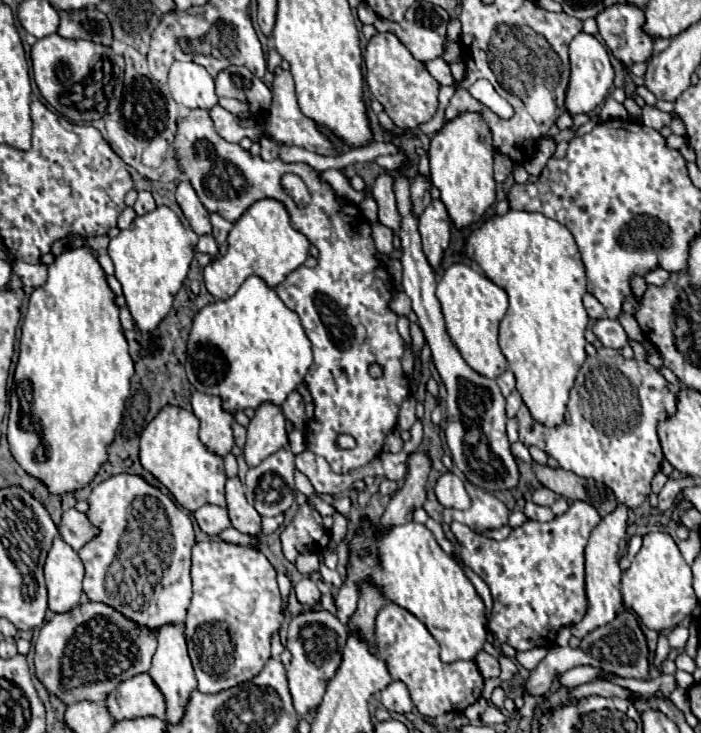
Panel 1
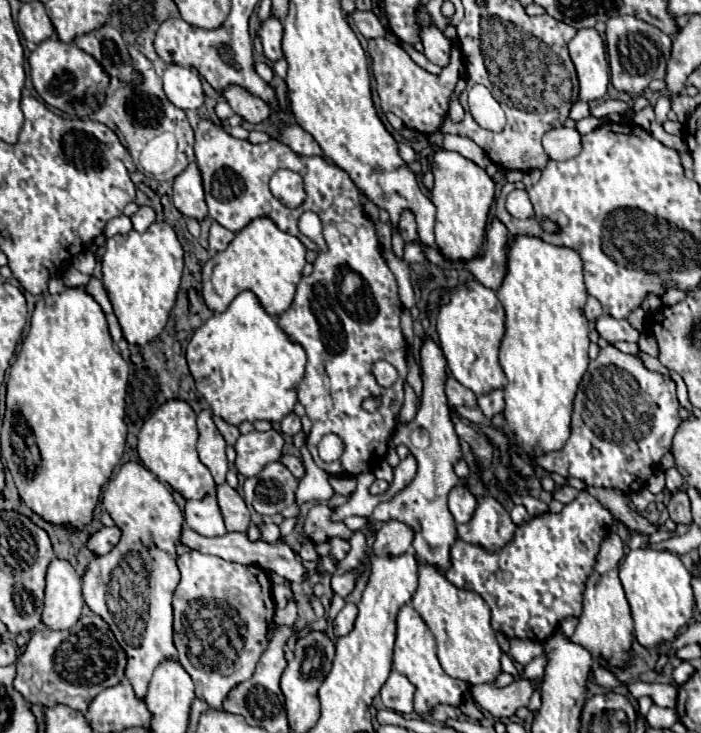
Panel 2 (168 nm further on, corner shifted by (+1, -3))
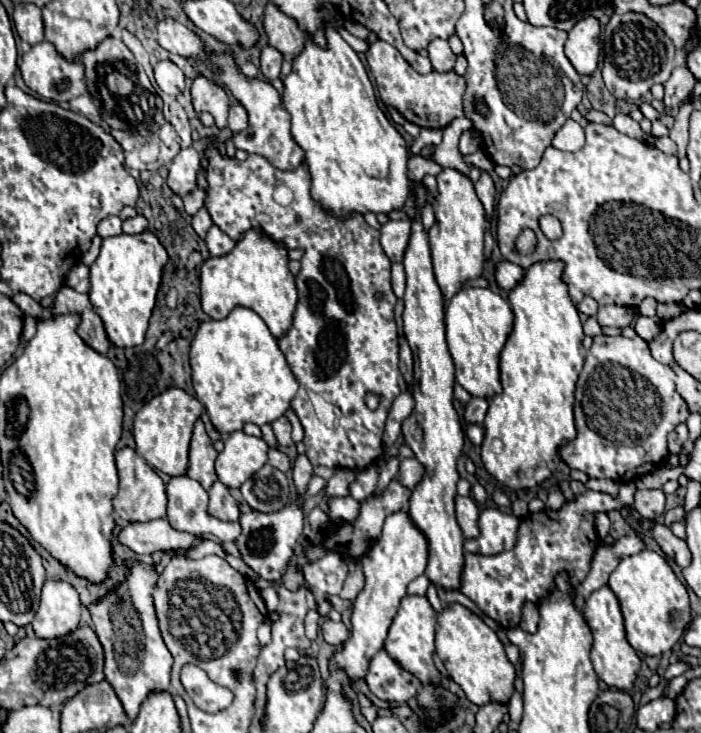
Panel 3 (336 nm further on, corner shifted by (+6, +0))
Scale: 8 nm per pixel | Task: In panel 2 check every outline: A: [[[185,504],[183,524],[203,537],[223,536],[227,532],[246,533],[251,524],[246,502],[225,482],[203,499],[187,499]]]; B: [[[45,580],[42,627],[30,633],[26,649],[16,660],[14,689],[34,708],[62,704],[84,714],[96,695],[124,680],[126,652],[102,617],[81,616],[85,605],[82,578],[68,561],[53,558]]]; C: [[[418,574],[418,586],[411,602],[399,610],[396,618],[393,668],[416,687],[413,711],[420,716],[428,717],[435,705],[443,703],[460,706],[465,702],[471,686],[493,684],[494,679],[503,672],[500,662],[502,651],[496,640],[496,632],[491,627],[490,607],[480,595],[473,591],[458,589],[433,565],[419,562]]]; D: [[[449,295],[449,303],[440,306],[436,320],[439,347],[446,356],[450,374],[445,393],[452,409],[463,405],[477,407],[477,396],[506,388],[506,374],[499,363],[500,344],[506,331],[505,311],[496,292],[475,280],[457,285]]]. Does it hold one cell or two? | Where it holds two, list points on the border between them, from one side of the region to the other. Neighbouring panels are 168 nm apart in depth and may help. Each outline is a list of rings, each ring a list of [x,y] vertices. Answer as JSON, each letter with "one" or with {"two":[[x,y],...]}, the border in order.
{"A":{"two":[[215,491],[220,514],[227,531]]},"B":{"two":[[81,616],[68,628],[55,630],[42,627]]},"C":{"two":[[411,603],[435,638],[436,656],[441,668],[470,686]]},"D":{"two":[[450,375],[464,385],[477,395]]}}

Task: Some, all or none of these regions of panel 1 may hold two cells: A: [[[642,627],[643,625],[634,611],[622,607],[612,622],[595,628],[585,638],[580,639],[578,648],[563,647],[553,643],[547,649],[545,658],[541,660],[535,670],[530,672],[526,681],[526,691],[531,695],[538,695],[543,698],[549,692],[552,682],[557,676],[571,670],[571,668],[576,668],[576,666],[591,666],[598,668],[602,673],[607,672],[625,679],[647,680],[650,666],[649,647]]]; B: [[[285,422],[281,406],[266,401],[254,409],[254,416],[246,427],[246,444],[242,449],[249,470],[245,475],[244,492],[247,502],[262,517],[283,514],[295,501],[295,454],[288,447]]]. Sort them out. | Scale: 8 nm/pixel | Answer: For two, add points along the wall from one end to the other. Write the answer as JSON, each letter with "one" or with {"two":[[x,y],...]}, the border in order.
{"A":"one","B":{"two":[[287,447],[280,447],[256,465],[249,467]]}}

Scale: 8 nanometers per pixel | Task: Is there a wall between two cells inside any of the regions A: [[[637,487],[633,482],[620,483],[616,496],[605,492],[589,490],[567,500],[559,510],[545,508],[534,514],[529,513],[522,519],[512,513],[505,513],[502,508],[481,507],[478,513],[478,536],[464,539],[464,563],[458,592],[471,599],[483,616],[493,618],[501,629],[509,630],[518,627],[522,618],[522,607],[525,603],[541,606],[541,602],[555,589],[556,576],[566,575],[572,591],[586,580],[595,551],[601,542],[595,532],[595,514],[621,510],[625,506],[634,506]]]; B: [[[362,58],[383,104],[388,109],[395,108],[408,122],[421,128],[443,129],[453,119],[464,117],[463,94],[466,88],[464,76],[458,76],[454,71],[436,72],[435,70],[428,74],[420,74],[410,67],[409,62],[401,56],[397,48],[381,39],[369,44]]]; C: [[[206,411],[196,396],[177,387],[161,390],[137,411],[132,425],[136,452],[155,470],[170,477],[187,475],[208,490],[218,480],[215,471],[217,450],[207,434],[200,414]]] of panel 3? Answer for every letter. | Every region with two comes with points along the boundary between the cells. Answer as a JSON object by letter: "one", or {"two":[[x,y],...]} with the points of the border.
{"A":{"two":[[520,519],[515,543],[510,549],[492,554],[464,551]]},"B":"one","C":{"two":[[199,419],[193,424],[189,440],[187,474]]}}

